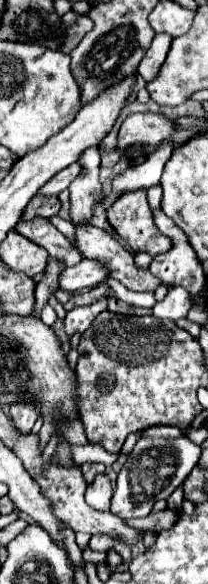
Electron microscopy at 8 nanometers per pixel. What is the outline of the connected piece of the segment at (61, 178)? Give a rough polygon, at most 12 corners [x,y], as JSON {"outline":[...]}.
{"outline":[[80,163],[56,173],[38,195],[60,195],[80,173]]}

